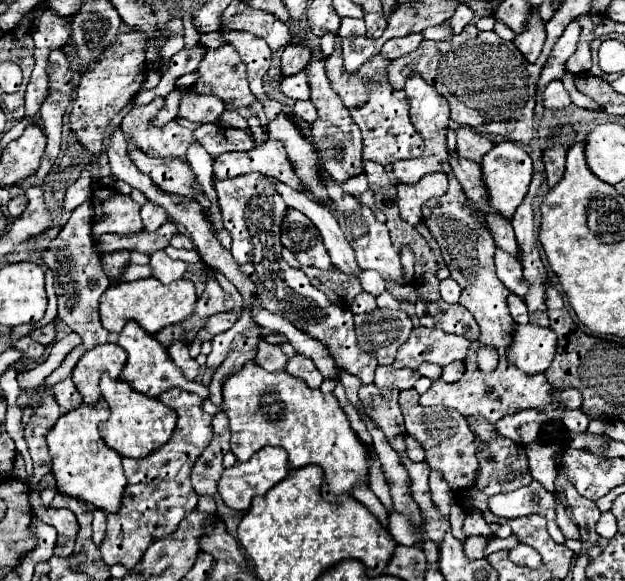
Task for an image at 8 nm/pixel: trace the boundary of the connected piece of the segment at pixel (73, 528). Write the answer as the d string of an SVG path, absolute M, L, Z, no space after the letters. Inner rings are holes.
M31 492L29 502L31 502L33 514L37 518L41 518L44 523L57 528L57 544L53 548L53 556L67 558L73 552L75 536L77 536L77 528L79 528L75 514L67 508L43 508L39 492Z

